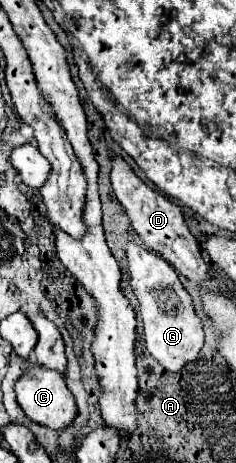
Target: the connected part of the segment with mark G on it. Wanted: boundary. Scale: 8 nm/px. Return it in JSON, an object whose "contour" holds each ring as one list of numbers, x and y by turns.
{"contour":[[135,241,125,243,125,253,129,261,129,275,133,293,139,299,139,313,143,319,143,333,147,351,171,373,183,369,185,363,197,359,203,347,203,323,195,317,191,295,183,289,175,269,163,261,157,253,135,245]]}

